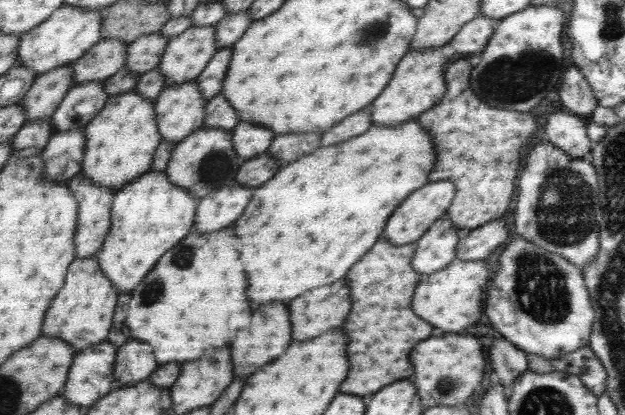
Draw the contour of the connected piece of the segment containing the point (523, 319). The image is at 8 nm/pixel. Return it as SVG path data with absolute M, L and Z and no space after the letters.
M514 236L499 256L499 268L491 278L485 308L493 328L501 332L499 335L526 353L553 359L588 346L595 320L595 310L591 306L589 293L581 268L570 263L563 255L546 252L534 242Z

